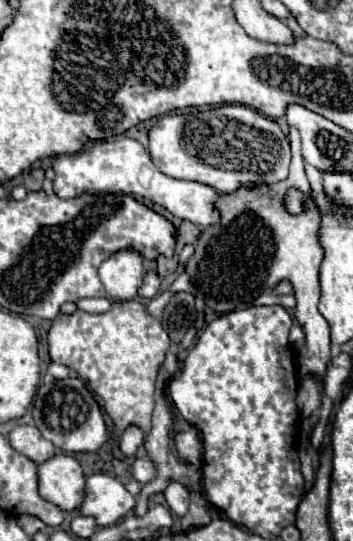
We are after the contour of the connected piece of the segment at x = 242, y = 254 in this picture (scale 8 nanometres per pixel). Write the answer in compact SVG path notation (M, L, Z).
M290 128L290 146L292 146L292 162L290 162L290 176L284 182L278 184L263 184L260 188L242 188L236 190L234 194L222 194L218 199L216 206L220 214L222 214L222 222L212 226L210 230L202 232L202 236L198 238L196 244L196 252L190 258L190 262L186 264L186 272L182 272L172 286L168 286L168 290L160 292L156 298L152 298L146 306L148 314L160 314L164 304L170 300L170 296L174 292L190 292L190 294L202 294L204 302L216 310L218 314L236 310L236 308L244 308L248 306L256 296L264 294L262 290L270 290L276 282L280 282L282 278L290 280L294 290L296 290L296 320L300 322L302 330L306 332L306 346L300 350L300 356L296 358L298 370L300 374L306 372L314 372L318 376L318 380L324 376L326 366L330 362L330 328L328 322L324 320L324 316L318 312L318 298L320 298L320 264L322 264L322 256L324 256L324 248L320 246L320 212L316 210L316 204L312 202L310 196L304 198L304 210L300 214L288 214L288 210L284 210L284 194L290 188L298 188L304 194L310 194L310 182L306 178L304 172L304 158L300 152L300 134L296 128Z

